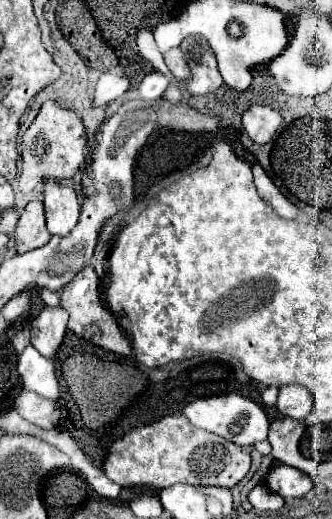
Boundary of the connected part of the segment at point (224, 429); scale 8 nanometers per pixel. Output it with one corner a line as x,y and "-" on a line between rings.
239,394
211,396
217,400
217,434
239,444
253,446
255,442
267,440
269,420
259,404

